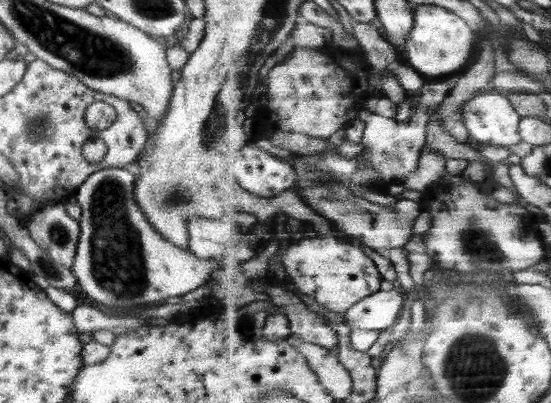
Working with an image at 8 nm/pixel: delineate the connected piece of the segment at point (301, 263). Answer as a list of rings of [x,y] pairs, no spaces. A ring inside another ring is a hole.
[[[338,235],[304,236],[299,243],[289,246],[282,256],[283,265],[303,293],[311,295],[327,309],[341,314],[353,305],[383,289],[384,277],[378,265],[361,245],[349,243]]]

